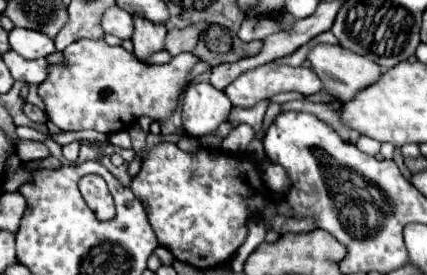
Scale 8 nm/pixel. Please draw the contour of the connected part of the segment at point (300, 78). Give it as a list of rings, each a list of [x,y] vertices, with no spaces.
[[[274,62],[264,64],[260,68],[254,68],[242,76],[238,76],[230,86],[224,88],[232,106],[236,106],[236,108],[250,108],[250,106],[258,104],[260,100],[272,98],[280,92],[300,92],[304,96],[310,96],[320,90],[322,90],[322,82],[318,80],[318,76],[310,68],[304,68],[304,66],[292,68],[292,66],[284,66],[284,64],[274,64]]]

